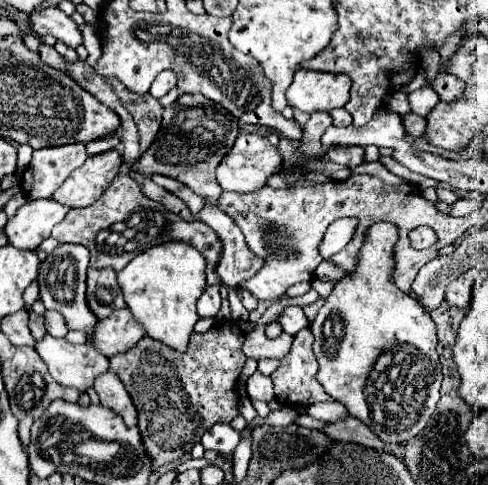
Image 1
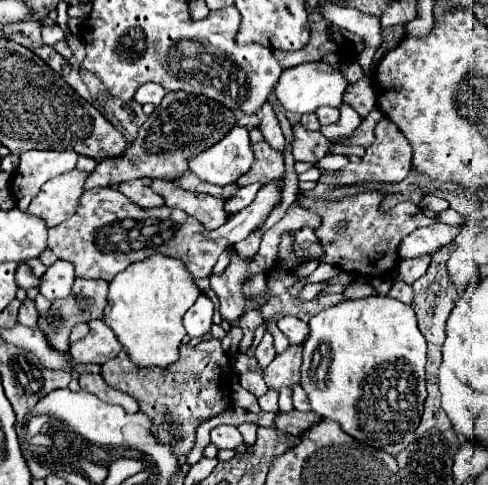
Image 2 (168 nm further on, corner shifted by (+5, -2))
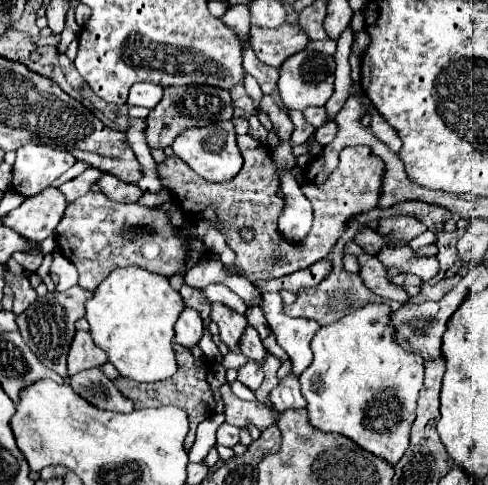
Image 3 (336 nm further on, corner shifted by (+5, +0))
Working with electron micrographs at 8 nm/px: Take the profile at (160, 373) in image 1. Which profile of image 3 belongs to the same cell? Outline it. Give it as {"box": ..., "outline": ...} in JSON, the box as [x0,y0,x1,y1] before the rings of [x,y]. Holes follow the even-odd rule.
{"box":[114,343,214,449],"outline":[[[174,343],[174,353],[176,353],[176,359],[178,359],[178,371],[174,373],[174,377],[166,379],[166,381],[158,381],[158,383],[138,383],[138,381],[132,381],[132,379],[126,379],[126,377],[118,377],[114,381],[114,385],[128,397],[134,401],[134,409],[146,409],[146,407],[160,407],[160,405],[174,405],[174,407],[180,407],[186,411],[186,415],[190,417],[190,431],[186,435],[186,449],[192,447],[194,443],[194,435],[196,435],[196,427],[198,423],[202,423],[204,419],[208,419],[210,415],[214,415],[214,397],[210,393],[210,387],[208,387],[208,381],[206,381],[206,375],[210,371],[210,365],[200,365],[198,367],[198,361],[196,357],[182,345],[176,345]]]}

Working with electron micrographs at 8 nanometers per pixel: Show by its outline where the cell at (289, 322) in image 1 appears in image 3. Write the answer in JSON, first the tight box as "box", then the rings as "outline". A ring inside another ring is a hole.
{"box":[260,293,320,375],"outline":[[[278,293],[262,294],[260,305],[270,329],[276,333],[280,347],[290,355],[292,373],[300,375],[312,361],[310,341],[314,337],[314,331],[320,329],[320,325],[316,321],[288,317],[284,313],[284,301]]]}

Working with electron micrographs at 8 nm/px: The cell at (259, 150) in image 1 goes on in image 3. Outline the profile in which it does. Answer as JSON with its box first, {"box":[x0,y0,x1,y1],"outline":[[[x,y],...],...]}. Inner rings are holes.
{"box":[172,121,242,183],"outline":[[[220,121],[206,127],[192,127],[190,131],[174,139],[172,149],[194,173],[198,173],[206,181],[214,181],[214,183],[230,181],[242,169],[242,155],[236,145],[236,133],[232,121]]]}

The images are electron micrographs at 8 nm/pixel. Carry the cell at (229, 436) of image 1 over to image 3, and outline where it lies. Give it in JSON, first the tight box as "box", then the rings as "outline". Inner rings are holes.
{"box":[218,423,238,447],"outline":[[[222,423],[218,427],[218,445],[224,445],[224,447],[234,447],[238,443],[238,427],[234,425],[228,425],[228,423]]]}

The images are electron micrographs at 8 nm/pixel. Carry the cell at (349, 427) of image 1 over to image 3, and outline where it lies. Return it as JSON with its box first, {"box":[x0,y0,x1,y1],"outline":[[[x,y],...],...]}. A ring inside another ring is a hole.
{"box":[220,383,278,431],"outline":[[[224,383],[220,387],[222,399],[224,399],[224,417],[226,423],[236,425],[236,427],[246,427],[246,425],[256,425],[260,431],[266,427],[274,425],[278,421],[278,411],[270,409],[266,405],[258,405],[256,401],[242,401],[238,399],[232,391],[230,385]]]}

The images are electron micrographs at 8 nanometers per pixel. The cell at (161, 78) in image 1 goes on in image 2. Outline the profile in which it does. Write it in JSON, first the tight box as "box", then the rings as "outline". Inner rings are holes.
{"box":[134,83,166,105],"outline":[[[146,83],[146,85],[142,85],[142,87],[136,91],[134,99],[136,99],[138,103],[142,103],[142,105],[144,105],[144,103],[154,103],[154,105],[158,105],[164,95],[166,95],[166,89],[164,89],[162,85],[158,85],[158,83]]]}

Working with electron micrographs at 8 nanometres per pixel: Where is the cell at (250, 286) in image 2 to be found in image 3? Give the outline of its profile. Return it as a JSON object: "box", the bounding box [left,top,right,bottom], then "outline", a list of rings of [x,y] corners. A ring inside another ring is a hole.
{"box":[202,283,248,315],"outline":[[[220,283],[204,287],[204,289],[202,289],[202,295],[204,295],[204,299],[208,299],[210,303],[222,303],[222,305],[226,305],[226,307],[234,309],[236,313],[242,313],[242,315],[244,315],[246,309],[248,309],[248,305],[244,303],[242,297],[238,297],[234,291],[230,291],[226,285],[220,285]]]}

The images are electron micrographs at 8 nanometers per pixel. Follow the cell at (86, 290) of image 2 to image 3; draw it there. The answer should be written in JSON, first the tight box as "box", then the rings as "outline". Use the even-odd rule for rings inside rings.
{"box":[16,285,92,377],"outline":[[[74,285],[70,287],[68,291],[54,291],[54,293],[48,293],[44,299],[36,299],[34,305],[30,305],[30,309],[26,313],[20,313],[16,315],[16,321],[18,321],[18,331],[22,335],[22,339],[26,341],[26,345],[38,355],[38,359],[54,369],[60,377],[68,377],[66,373],[66,353],[70,349],[70,343],[72,343],[72,337],[74,337],[74,323],[84,317],[84,303],[92,297],[90,291],[86,289],[80,289],[80,285]]]}

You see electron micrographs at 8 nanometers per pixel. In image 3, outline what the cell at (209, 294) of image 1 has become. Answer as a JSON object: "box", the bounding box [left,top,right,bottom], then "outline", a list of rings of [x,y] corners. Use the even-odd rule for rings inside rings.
{"box":[176,309,204,349],"outline":[[[184,309],[182,315],[178,317],[176,321],[176,343],[186,347],[186,349],[192,349],[194,345],[198,345],[198,341],[202,339],[202,333],[204,333],[204,325],[202,325],[202,319],[198,315],[198,311],[194,309]]]}

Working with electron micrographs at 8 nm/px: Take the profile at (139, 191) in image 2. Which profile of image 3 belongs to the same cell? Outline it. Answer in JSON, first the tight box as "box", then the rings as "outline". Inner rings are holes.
{"box":[96,175,142,203],"outline":[[[114,175],[100,177],[96,181],[96,185],[100,187],[102,193],[106,193],[106,197],[110,197],[112,201],[118,201],[118,203],[136,203],[142,197],[142,191],[138,185],[124,183],[124,181],[116,179]]]}

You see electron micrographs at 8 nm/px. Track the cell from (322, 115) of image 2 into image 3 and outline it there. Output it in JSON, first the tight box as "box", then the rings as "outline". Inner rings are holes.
{"box":[302,107,326,127],"outline":[[[310,107],[310,109],[304,109],[302,115],[304,115],[304,119],[306,119],[312,127],[320,127],[320,125],[324,123],[324,119],[326,119],[324,107]]]}

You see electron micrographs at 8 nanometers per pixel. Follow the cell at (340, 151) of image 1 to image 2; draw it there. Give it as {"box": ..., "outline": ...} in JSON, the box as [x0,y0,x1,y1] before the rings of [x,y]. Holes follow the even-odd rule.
{"box":[294,123,332,161],"outline":[[[300,123],[294,125],[294,159],[296,161],[320,161],[330,153],[332,141],[326,139],[320,131],[308,131]]]}

